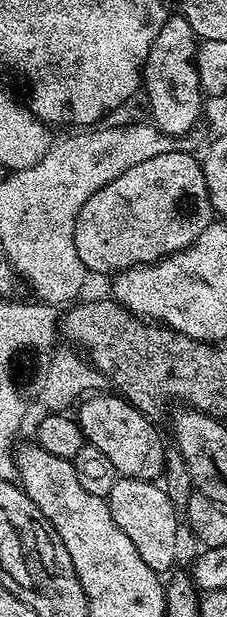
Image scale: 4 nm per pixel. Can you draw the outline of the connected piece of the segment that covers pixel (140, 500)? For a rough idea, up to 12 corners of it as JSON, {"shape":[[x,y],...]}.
{"shape":[[121,476],[110,518],[150,570],[167,573],[181,521],[163,487]]}

